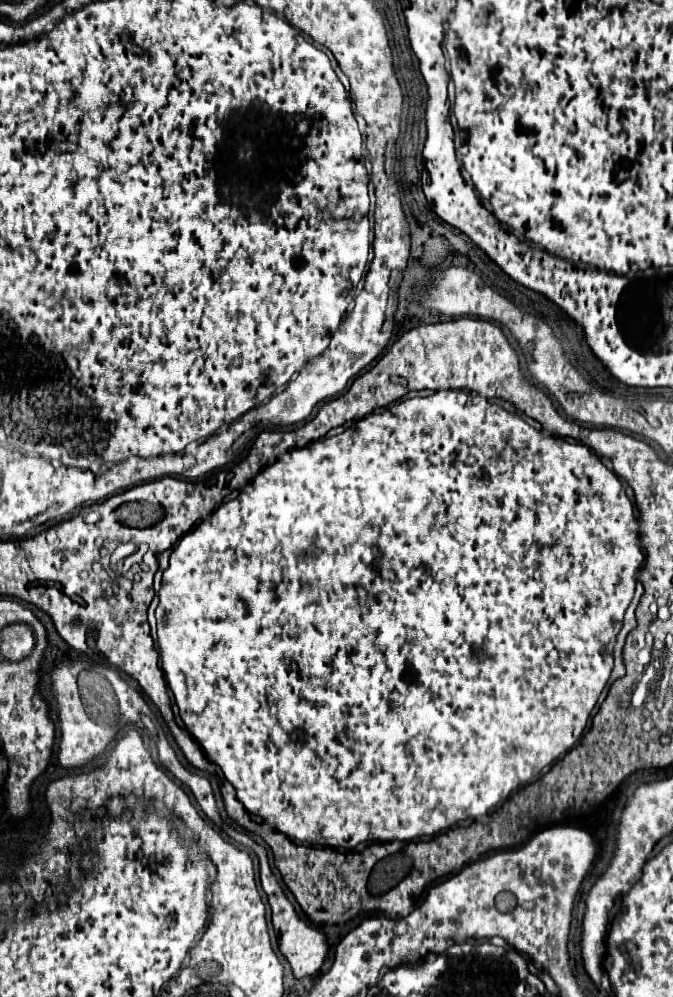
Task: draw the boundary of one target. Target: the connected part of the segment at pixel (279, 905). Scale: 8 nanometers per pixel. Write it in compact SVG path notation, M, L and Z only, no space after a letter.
M235 830L235 834L231 834L231 838L235 840L235 842L239 842L239 844L245 844L247 848L251 848L257 856L259 856L259 864L261 864L261 886L263 886L263 890L267 892L267 898L269 898L269 904L271 904L271 910L273 910L273 928L275 928L275 932L279 934L279 950L283 952L283 956L287 958L287 962L291 964L291 968L293 968L293 974L295 974L295 978L303 978L303 976L311 976L311 974L315 974L319 968L321 968L321 964L323 964L323 960L325 960L325 956L327 956L327 938L325 938L325 934L323 934L323 930L317 930L317 928L313 928L311 924L307 924L305 920L301 920L299 916L297 916L297 912L293 910L293 904L287 900L287 896L283 894L283 890L279 890L277 888L277 878L273 876L273 872L271 872L271 868L269 868L269 860L267 860L267 850L261 846L261 844L257 844L251 836L247 836L247 834L243 834L243 832L237 832Z

